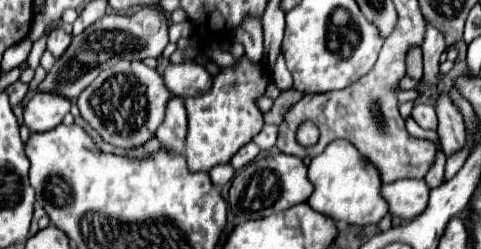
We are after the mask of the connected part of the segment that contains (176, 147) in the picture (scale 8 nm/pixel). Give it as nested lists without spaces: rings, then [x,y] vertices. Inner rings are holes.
[[[170,97],[166,105],[166,117],[164,123],[158,127],[156,137],[162,147],[168,151],[184,151],[186,143],[186,131],[188,131],[188,121],[186,121],[186,109],[184,109],[184,99],[180,97]]]

